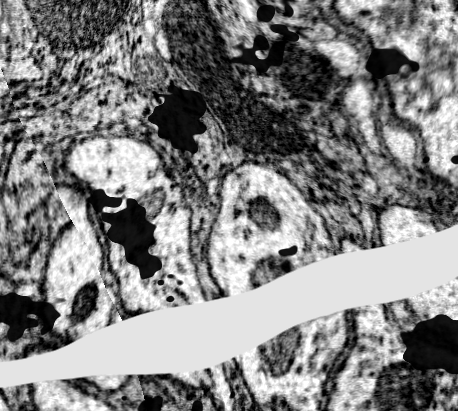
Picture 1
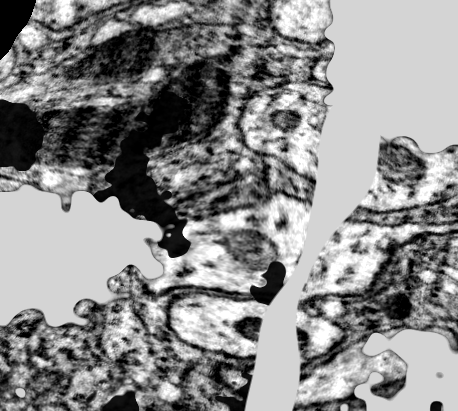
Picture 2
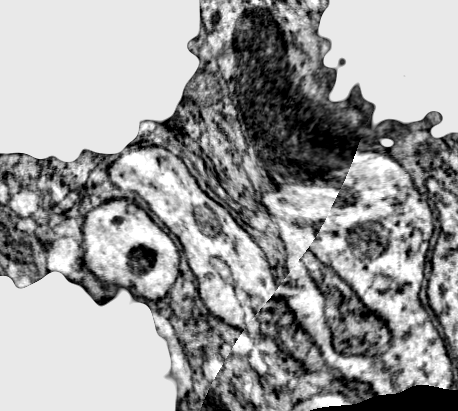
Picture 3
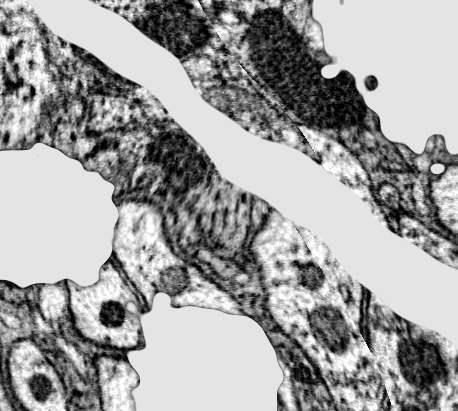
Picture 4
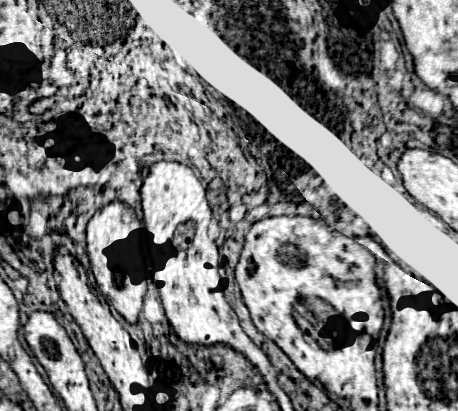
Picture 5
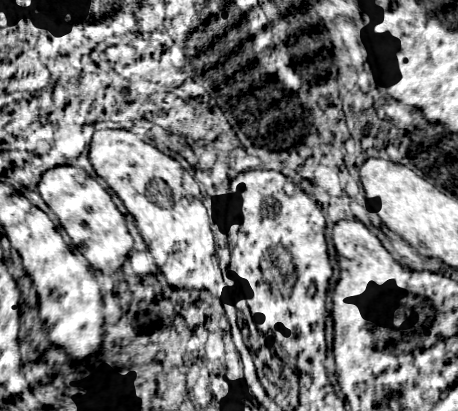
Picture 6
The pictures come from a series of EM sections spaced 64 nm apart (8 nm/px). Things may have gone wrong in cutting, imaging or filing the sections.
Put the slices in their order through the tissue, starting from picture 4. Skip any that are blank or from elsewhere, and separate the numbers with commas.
4, 3, 1, 2, 5, 6

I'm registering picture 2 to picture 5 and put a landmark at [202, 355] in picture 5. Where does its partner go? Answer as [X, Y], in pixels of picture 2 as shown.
[385, 268]

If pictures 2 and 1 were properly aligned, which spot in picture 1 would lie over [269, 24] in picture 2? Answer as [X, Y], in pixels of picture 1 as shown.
[386, 202]

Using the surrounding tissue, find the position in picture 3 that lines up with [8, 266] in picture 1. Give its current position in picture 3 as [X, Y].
[47, 227]

